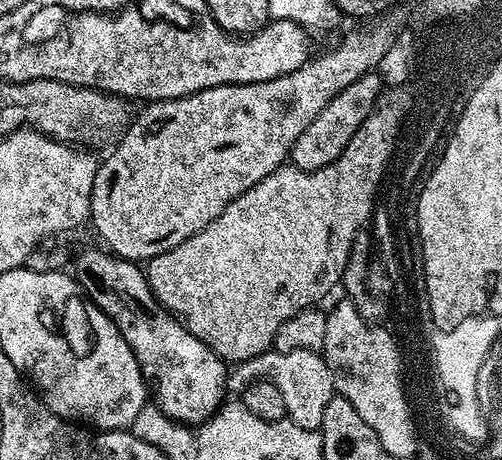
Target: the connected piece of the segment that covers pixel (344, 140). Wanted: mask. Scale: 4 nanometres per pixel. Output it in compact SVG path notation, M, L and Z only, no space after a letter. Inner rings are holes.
M369 73L338 93L318 113L305 132L294 141L290 152L291 166L303 171L317 171L331 165L344 152L346 145L350 145L350 137L354 137L354 133L358 133L358 129L364 124L366 117L376 110L381 102L380 87L382 88L380 75Z

